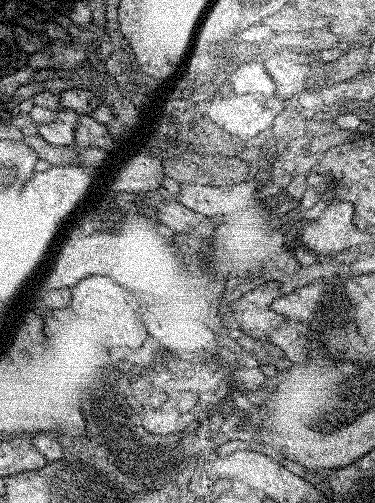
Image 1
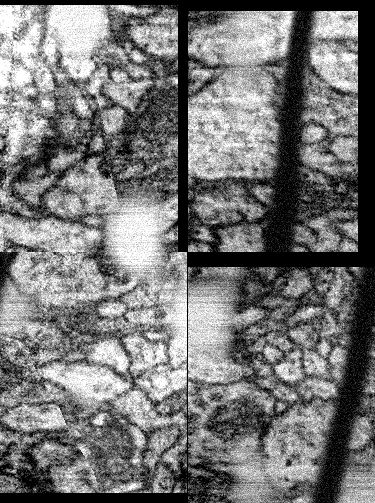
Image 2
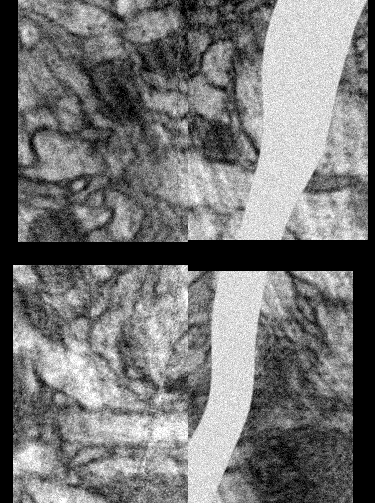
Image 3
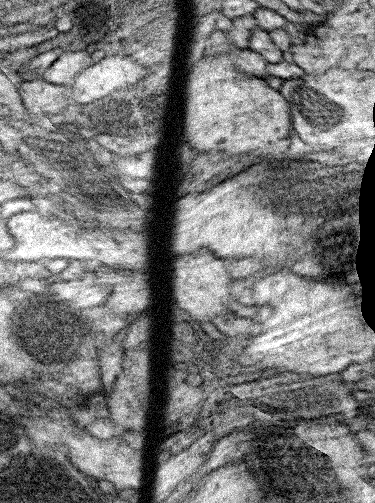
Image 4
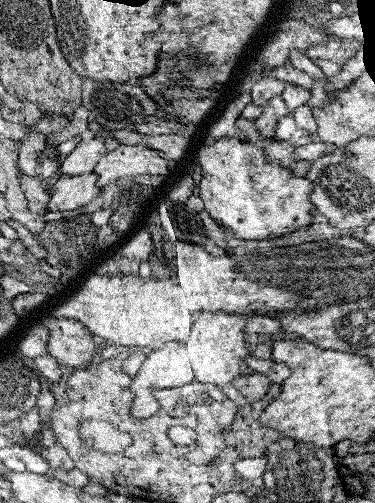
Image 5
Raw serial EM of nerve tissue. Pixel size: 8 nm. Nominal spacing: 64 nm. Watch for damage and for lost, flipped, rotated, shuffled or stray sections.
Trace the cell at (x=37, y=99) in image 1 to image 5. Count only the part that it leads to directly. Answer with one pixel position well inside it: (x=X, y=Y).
(x=293, y=96)

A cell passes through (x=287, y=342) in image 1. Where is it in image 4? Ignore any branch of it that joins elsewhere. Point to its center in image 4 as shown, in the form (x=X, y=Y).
(x=107, y=320)

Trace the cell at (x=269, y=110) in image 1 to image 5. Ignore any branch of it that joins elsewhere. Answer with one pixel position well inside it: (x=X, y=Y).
(x=125, y=161)

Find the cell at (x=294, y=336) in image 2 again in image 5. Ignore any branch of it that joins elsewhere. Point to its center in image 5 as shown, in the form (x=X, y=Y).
(x=261, y=94)

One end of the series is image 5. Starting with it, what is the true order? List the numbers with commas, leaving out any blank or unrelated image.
5, 4, 3, 2, 1

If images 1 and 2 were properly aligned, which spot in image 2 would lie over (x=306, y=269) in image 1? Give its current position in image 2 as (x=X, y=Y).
(x=135, y=65)

